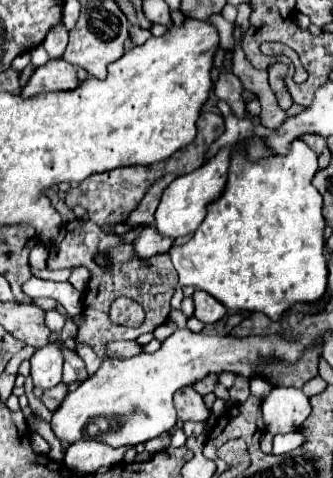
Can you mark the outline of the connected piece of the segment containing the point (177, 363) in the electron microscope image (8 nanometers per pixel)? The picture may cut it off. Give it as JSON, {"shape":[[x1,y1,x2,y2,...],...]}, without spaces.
{"shape":[[177,329,155,353,141,353,131,359,105,359,93,377,67,393,51,417,51,429,59,441,67,441,69,445,85,439,95,439,111,447,145,443,175,427,173,393,179,387,193,385,205,375,221,371,251,377,251,367,255,367,259,353,271,355,271,351,279,359,295,359,299,357,299,343,283,343,283,339,235,339]]}

